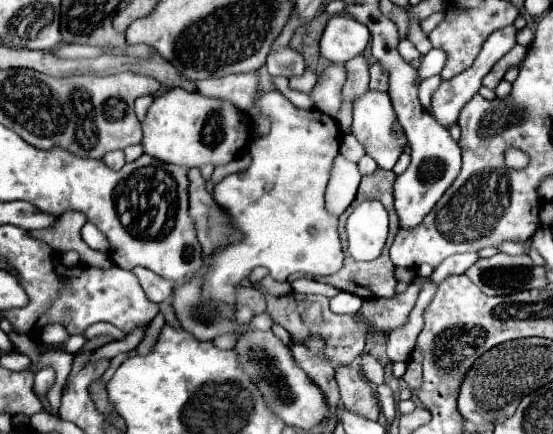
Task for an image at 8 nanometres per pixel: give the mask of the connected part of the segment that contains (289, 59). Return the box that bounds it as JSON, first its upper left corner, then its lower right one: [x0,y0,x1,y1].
[267,46,305,78]

